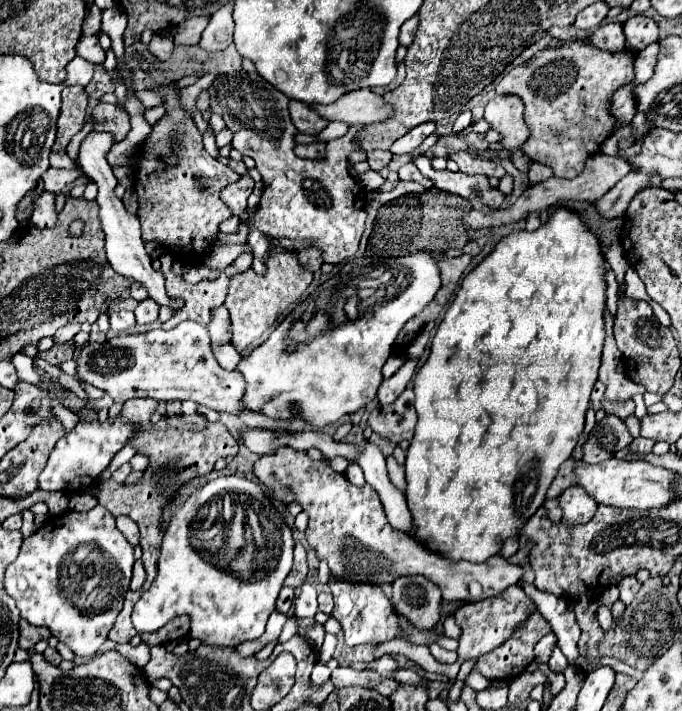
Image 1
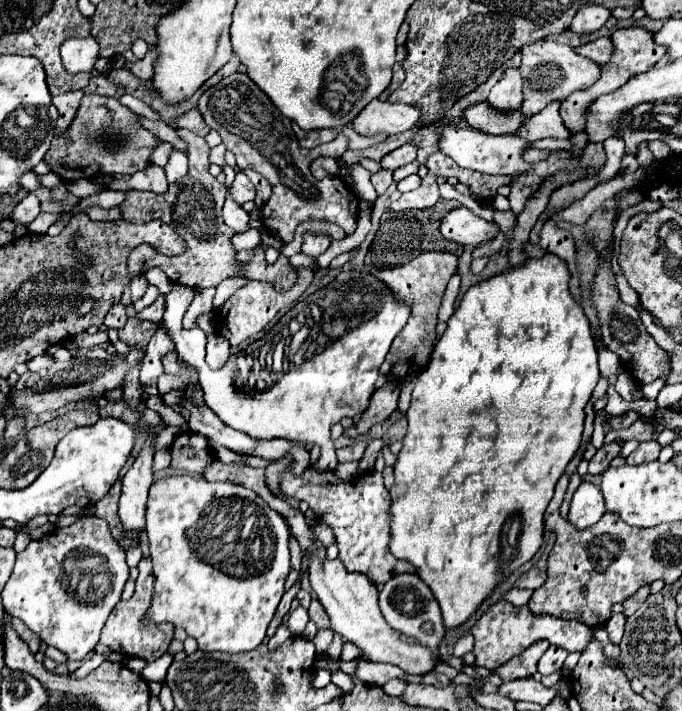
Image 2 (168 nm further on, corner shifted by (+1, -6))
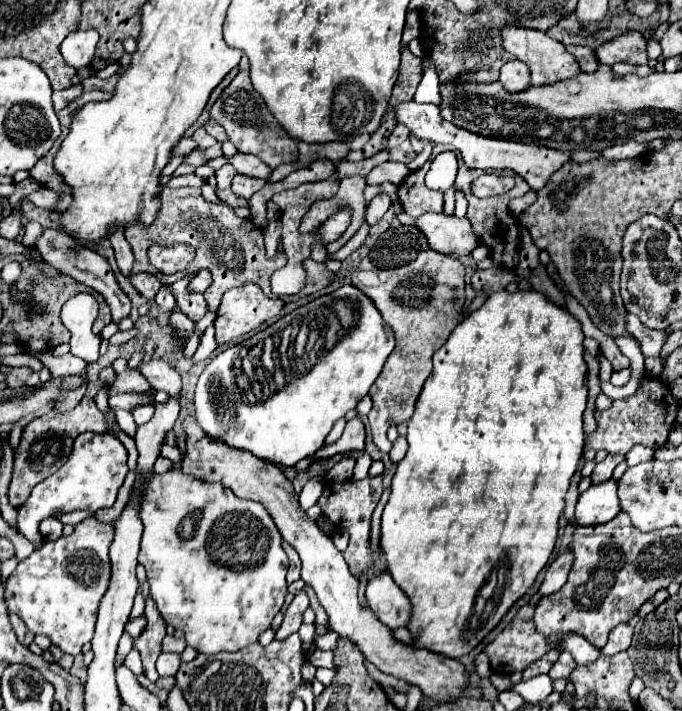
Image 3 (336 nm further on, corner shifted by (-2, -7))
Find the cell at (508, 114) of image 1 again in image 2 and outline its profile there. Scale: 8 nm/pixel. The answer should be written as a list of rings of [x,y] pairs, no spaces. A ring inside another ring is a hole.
[[[511,67],[503,73],[503,77],[491,89],[489,103],[495,109],[511,111],[511,109],[517,109],[521,101],[523,101],[523,77],[517,67]]]

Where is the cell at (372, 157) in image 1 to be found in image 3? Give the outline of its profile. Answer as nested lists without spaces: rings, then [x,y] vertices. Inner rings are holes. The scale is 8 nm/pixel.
[[[380,192],[378,196],[374,196],[372,202],[368,204],[368,210],[366,210],[366,222],[376,224],[384,216],[384,212],[390,208],[390,204],[392,204],[392,200],[386,192]]]

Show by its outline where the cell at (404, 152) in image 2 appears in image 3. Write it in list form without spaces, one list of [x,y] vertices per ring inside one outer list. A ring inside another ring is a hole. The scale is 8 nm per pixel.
[[[384,162],[366,176],[366,182],[368,184],[382,184],[382,182],[400,184],[408,174],[410,174],[410,168],[404,162]]]

